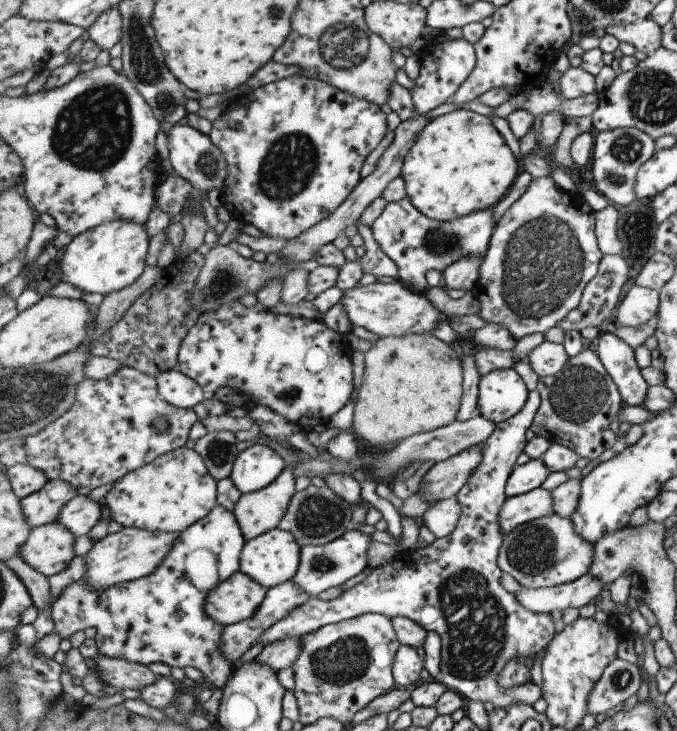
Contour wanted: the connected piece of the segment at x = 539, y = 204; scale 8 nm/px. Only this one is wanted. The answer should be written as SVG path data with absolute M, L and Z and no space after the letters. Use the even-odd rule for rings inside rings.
M551 176L533 177L528 189L501 216L494 230L474 291L481 305L481 320L489 324L503 324L518 341L530 334L544 335L579 308L585 288L600 272L604 258L595 229L596 214L581 193L558 188Z

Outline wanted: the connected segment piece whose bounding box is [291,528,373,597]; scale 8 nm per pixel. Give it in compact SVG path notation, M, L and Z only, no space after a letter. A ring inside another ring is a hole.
M353 528L330 544L303 547L300 571L297 572L296 576L293 576L291 582L299 584L311 597L318 597L331 588L342 586L347 580L355 578L368 567L369 556L367 556L367 552L369 552L371 542L373 542L373 538L369 534Z

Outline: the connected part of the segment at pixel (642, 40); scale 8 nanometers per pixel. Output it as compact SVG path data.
M651 18L639 23L613 26L606 29L606 33L615 36L620 42L631 44L643 54L653 55L661 47L661 26Z

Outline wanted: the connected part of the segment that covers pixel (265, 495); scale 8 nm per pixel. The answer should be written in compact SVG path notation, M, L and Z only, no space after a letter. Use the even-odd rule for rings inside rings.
M290 463L269 487L242 494L234 512L247 540L278 529L298 491L296 478L295 465Z

